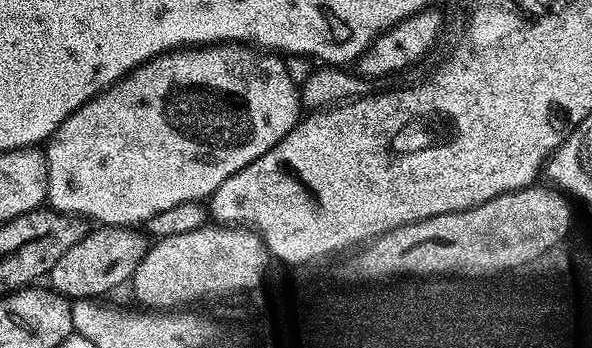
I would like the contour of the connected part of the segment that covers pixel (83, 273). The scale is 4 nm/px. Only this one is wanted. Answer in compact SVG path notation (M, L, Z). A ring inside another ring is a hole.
M106 225L89 229L87 236L78 244L74 244L74 248L70 248L70 252L65 252L62 255L62 260L58 260L58 264L54 264L50 275L51 289L55 290L57 294L63 294L69 300L99 299L101 296L106 296L102 294L108 294L111 290L118 289L123 282L125 285L131 279L132 273L138 268L142 256L146 256L150 245L149 239L143 233L140 235L138 231L139 229L130 226Z

